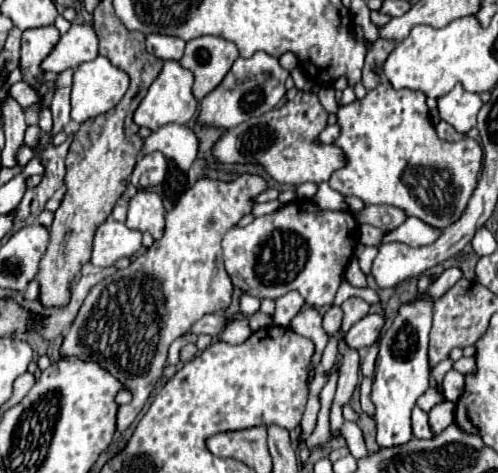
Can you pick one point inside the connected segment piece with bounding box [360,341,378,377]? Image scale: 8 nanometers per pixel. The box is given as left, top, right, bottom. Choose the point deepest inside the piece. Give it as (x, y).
(367, 367)

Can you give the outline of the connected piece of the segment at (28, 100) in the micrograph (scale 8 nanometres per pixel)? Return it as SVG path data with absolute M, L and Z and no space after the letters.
M20 81L20 83L14 83L10 87L10 95L22 105L22 109L30 109L32 105L40 105L44 101L44 97L40 95L40 91L32 85L28 85L26 81Z

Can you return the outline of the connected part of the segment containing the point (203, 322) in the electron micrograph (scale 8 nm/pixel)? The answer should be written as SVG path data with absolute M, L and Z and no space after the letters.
M204 315L200 321L196 321L192 325L190 333L194 333L194 335L202 335L202 333L206 333L206 335L220 335L224 327L226 327L226 321L222 317L218 317L218 315Z

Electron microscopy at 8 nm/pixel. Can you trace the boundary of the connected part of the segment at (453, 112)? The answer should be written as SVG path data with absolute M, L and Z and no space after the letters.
M460 85L438 99L440 119L448 121L458 133L468 133L472 127L476 127L476 113L480 107L482 99L476 93L464 91Z

